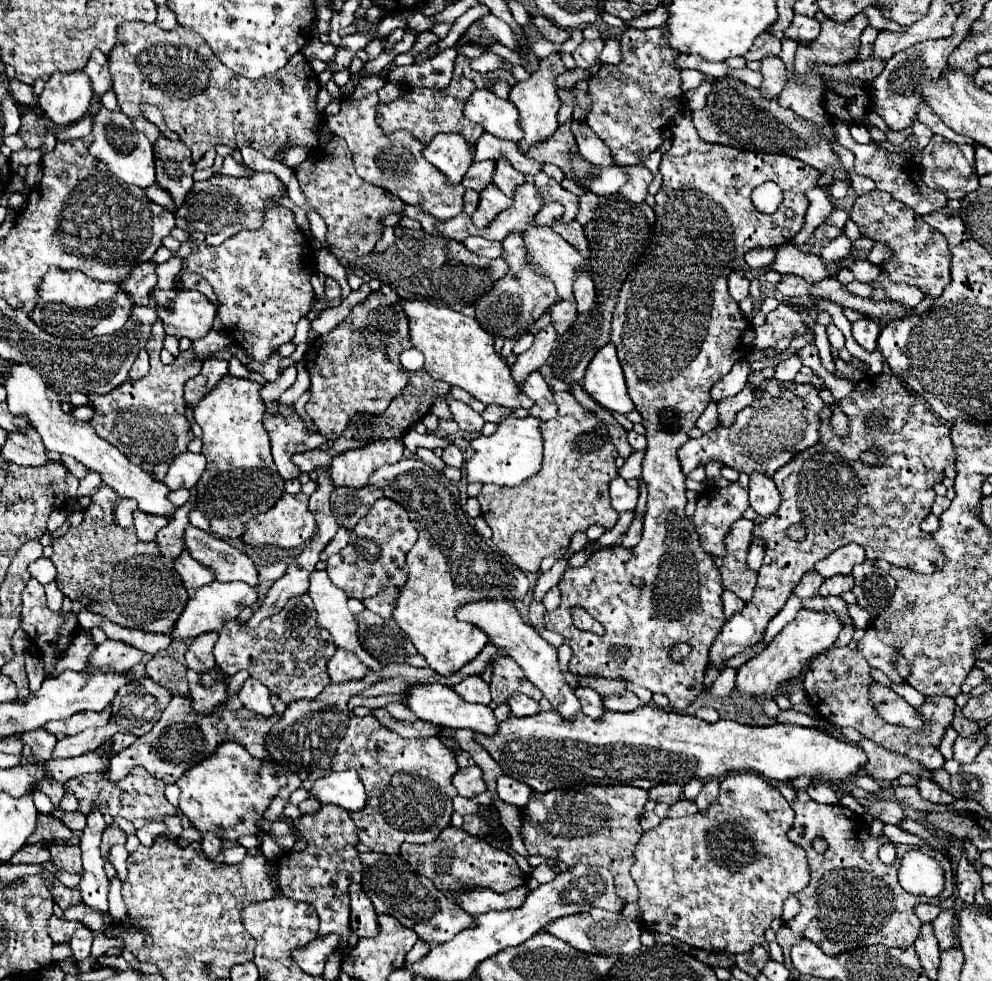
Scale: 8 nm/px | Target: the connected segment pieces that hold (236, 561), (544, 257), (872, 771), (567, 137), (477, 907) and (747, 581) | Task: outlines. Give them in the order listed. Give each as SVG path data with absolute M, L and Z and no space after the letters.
M194 526L186 528L184 544L188 546L194 560L208 566L218 582L246 582L258 586L258 572L254 562L238 548L228 542Z
M530 226L524 232L524 244L526 244L526 262L542 276L550 278L556 286L556 292L560 298L570 300L572 298L572 284L576 278L576 270L586 266L590 268L590 262L580 256L574 246L568 246L566 240L562 240L558 234L546 228Z
M870 740L850 742L858 748L862 748L868 756L866 766L858 774L868 774L874 780L898 780L902 774L910 774L916 778L928 778L932 780L932 772L926 770L920 762L914 762L912 758L904 758L898 752L890 752Z
M564 124L554 132L554 136L550 140L536 144L526 154L530 158L538 160L538 162L552 162L552 164L560 166L568 180L574 180L578 186L582 186L582 182L574 176L574 170L572 170L572 164L570 164L570 156L576 154L576 152L578 152L576 138L570 130L570 124Z
M522 884L506 894L494 894L492 890L466 890L462 894L454 894L458 906L462 906L462 910L466 910L472 916L478 914L486 914L490 910L512 910L522 906L522 902L526 900L526 894L530 892L528 884Z
M746 518L734 522L734 526L730 526L730 534L726 534L726 558L716 558L712 554L724 590L732 590L744 602L752 598L752 590L756 586L756 572L746 564L748 546L752 542L752 526L754 522Z

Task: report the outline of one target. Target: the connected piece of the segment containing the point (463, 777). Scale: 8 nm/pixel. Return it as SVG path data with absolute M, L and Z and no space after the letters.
M478 766L458 768L456 772L456 790L464 798L474 798L486 792L486 784L482 780L482 770Z

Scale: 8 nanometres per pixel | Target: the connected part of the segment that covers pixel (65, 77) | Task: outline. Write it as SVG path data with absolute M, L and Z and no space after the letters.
M56 72L38 98L42 114L56 126L78 122L92 104L92 86L84 72Z

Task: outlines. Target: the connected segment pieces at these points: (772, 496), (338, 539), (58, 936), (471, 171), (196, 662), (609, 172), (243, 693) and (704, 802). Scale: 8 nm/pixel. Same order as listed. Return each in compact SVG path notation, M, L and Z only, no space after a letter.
M762 472L750 474L750 506L760 516L772 516L780 506L780 492L776 490L772 478Z
M338 528L336 536L330 540L330 544L328 544L326 550L320 554L320 558L322 558L322 560L328 560L332 554L340 552L340 550L348 544L348 538L350 538L350 530L348 530L348 528Z
M52 916L48 920L48 932L56 944L70 942L70 938L78 926L82 926L82 922L68 922L68 920L60 920L56 916Z
M492 160L474 162L474 164L468 168L468 172L464 174L462 186L480 192L480 190L484 190L488 184L492 184L492 176L494 176L494 162L492 162Z
M218 632L202 634L200 638L192 640L190 648L186 650L186 664L190 670L196 670L198 674L202 674L202 672L216 668L214 654L212 654L212 646L214 646L216 638L218 638Z
M612 166L612 168L600 168L600 174L596 178L596 182L590 180L590 190L598 196L604 196L604 194L612 194L612 192L618 192L620 186L624 184L626 176L622 174L622 168L620 166Z
M248 678L240 690L240 700L242 704L252 710L252 712L258 712L266 718L274 716L274 708L272 708L272 702L270 702L270 692L266 686L262 686L258 680L254 678Z
M706 780L706 782L704 782L698 798L694 800L700 812L706 812L706 808L716 802L716 798L718 798L718 786L720 786L718 780Z

